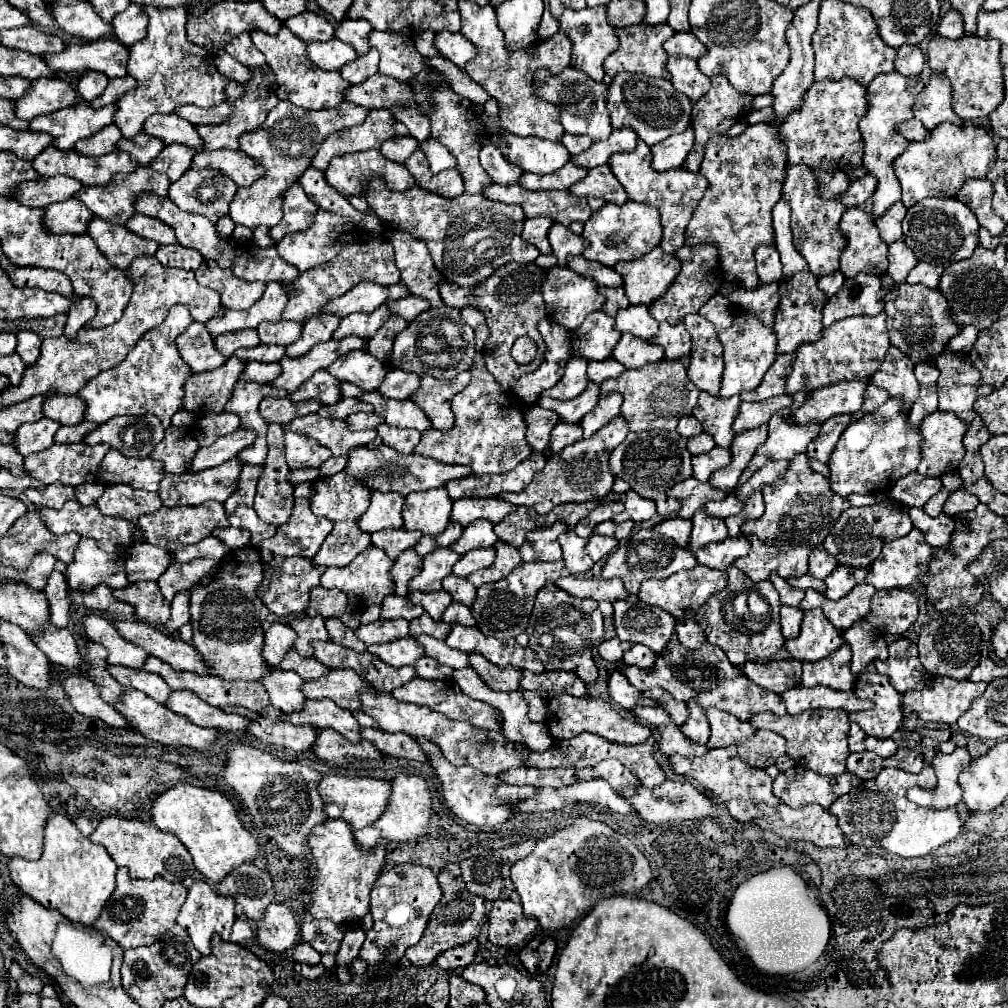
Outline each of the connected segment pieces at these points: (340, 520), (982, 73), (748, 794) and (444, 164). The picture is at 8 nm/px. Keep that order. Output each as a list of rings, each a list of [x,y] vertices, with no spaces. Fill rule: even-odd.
[[[344,471],[336,473],[332,477],[326,477],[326,479],[318,479],[314,483],[314,489],[316,489],[316,493],[310,499],[312,513],[318,517],[328,517],[334,523],[334,529],[324,539],[320,551],[314,557],[314,563],[324,565],[324,567],[346,567],[358,553],[362,553],[364,549],[368,549],[372,545],[370,533],[364,533],[358,527],[358,517],[370,505],[372,489],[368,489],[368,485],[360,485],[360,481],[356,481],[356,477],[348,477]]]
[[[934,35],[926,45],[928,65],[934,73],[944,73],[952,85],[952,107],[964,121],[988,117],[1004,97],[1004,79],[1000,65],[1000,41],[964,35],[960,39],[946,39]]]
[[[726,747],[726,749],[710,749],[706,755],[690,759],[690,757],[682,757],[682,755],[672,755],[670,757],[670,767],[676,775],[682,777],[690,777],[696,783],[700,783],[706,791],[710,791],[718,801],[722,801],[726,805],[726,809],[730,811],[730,815],[736,821],[752,821],[756,817],[760,817],[760,803],[766,805],[780,805],[780,799],[774,797],[772,793],[772,777],[766,771],[754,769],[750,765],[746,765],[744,761],[740,761],[736,749]]]
[[[434,137],[428,139],[428,141],[424,141],[424,143],[420,143],[420,149],[426,153],[426,159],[428,159],[428,163],[430,163],[432,169],[440,171],[440,169],[456,167],[454,157],[452,157],[452,155],[448,153],[448,149],[446,149],[440,141],[436,141]]]

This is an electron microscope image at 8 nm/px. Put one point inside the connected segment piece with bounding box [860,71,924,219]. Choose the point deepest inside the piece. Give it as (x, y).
(890, 97)

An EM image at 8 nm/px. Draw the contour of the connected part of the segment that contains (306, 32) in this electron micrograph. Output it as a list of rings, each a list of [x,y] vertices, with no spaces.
[[[304,11],[296,17],[290,17],[288,21],[284,21],[284,25],[306,43],[328,41],[334,37],[334,25],[312,11]]]

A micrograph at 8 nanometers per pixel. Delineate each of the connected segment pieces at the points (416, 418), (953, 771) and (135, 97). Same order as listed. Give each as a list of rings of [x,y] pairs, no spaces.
[[[370,393],[362,397],[362,401],[368,401],[374,405],[374,411],[378,415],[384,417],[384,421],[392,427],[408,427],[408,429],[418,429],[420,433],[430,429],[430,421],[428,417],[424,417],[424,411],[414,405],[410,399],[404,399],[404,401],[396,401],[396,399],[386,399],[386,397],[380,397],[380,393]]]
[[[956,749],[950,755],[936,753],[932,759],[932,769],[936,773],[936,787],[934,791],[922,789],[922,787],[912,787],[908,789],[906,797],[914,801],[920,807],[930,807],[930,809],[948,809],[958,805],[962,799],[962,791],[958,785],[958,773],[968,769],[970,765],[970,753],[966,749]]]
[[[148,5],[148,7],[144,7],[144,11],[148,15],[148,37],[130,47],[130,61],[128,61],[128,75],[136,79],[138,87],[118,99],[118,103],[116,103],[118,111],[114,115],[114,123],[118,125],[118,129],[122,131],[122,135],[126,139],[132,139],[134,135],[138,135],[144,127],[146,117],[150,117],[150,115],[174,113],[182,105],[198,105],[198,107],[218,105],[220,101],[224,101],[224,89],[230,81],[226,75],[222,75],[216,69],[214,57],[210,53],[206,53],[204,47],[192,45],[188,41],[188,35],[186,35],[188,11],[186,11],[186,7],[180,7],[180,9],[152,9],[152,5]]]

